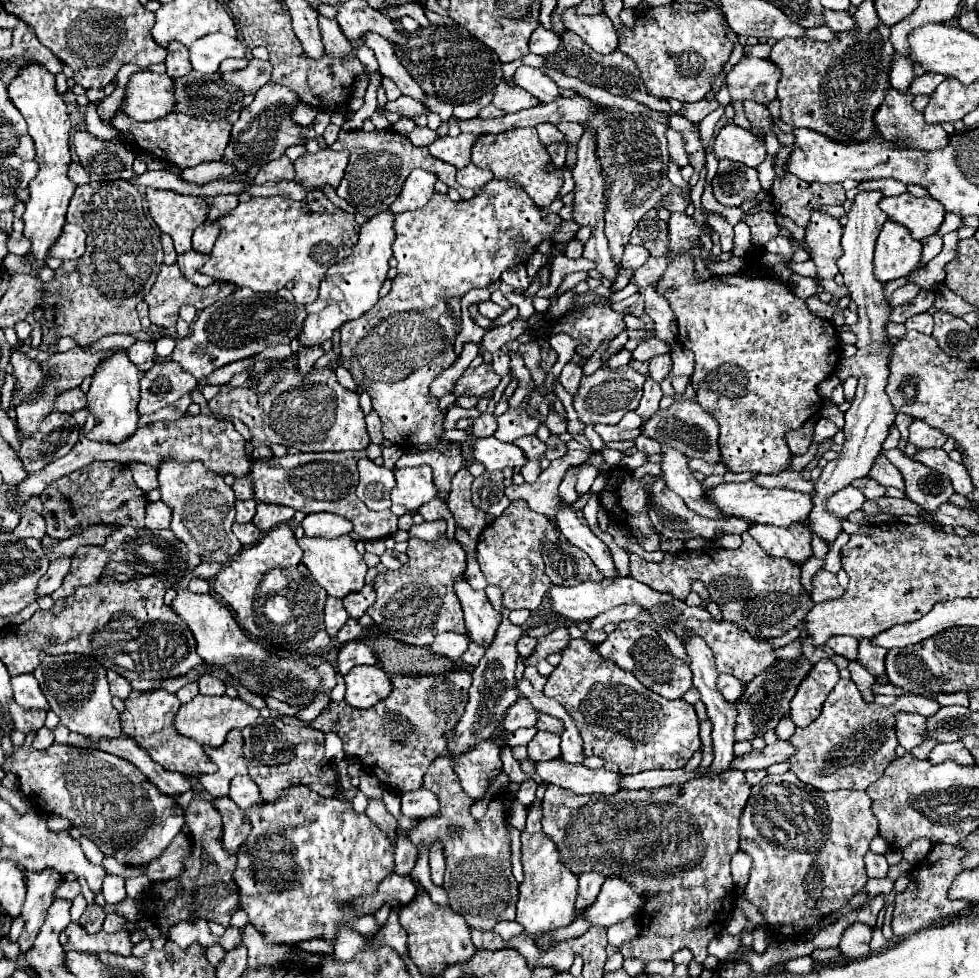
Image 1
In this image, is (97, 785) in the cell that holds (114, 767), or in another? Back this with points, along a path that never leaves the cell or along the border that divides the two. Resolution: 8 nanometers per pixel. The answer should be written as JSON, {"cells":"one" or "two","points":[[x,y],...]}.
{"cells":"one","points":[[104,773]]}

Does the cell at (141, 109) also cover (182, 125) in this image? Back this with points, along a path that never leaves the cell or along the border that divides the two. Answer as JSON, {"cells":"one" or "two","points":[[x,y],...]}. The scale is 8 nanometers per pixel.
{"cells":"two","points":[[119,109],[126,116],[137,121],[157,120],[173,113]]}

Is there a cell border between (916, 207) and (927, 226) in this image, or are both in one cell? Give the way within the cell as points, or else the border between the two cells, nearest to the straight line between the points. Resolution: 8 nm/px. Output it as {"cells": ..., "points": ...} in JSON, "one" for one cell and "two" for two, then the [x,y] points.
{"cells":"one","points":[[925,225]]}

